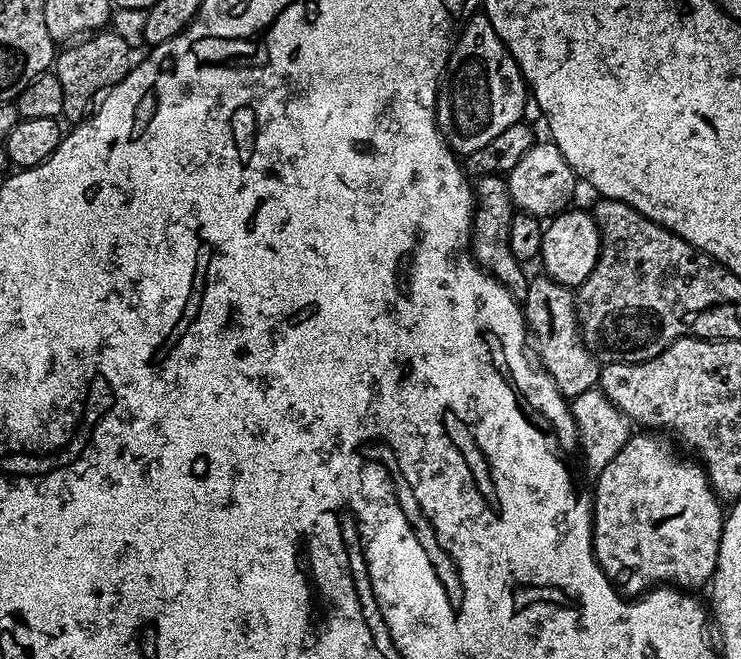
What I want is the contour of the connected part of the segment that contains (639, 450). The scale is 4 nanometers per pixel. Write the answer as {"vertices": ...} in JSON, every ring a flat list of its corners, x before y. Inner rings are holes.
{"vertices":[[640,430,628,437,626,446,618,450,618,454,611,460,610,466,606,466,596,477,596,493,591,493,592,501,592,549,596,555,596,561,600,563,600,569,606,574,617,592,625,598,635,598,644,595,645,592,657,586,671,586,681,590,696,590,709,583,712,575,716,573,716,563,718,562,718,546,722,538,724,529,725,509,715,492,712,491,712,485,708,482,708,474,695,459,679,460,672,453,671,439,663,440,663,435,653,434,648,430]]}

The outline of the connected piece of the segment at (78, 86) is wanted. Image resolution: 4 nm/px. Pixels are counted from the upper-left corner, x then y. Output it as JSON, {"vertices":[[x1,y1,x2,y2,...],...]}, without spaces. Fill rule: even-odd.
{"vertices":[[101,30,89,35,71,46,65,47,61,52,64,53,61,56,59,53,55,57,54,71,58,82,62,82,64,116,72,119,72,122,83,121,97,97,107,93,108,89,113,88,118,82,122,82,128,71,134,67,133,48,111,30],[92,99,94,99,93,104]]}

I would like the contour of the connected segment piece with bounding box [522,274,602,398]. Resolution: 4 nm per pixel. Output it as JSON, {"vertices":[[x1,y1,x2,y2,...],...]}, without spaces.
{"vertices":[[545,274,533,275,522,298,522,307,524,323,528,325,539,367,548,373,548,377,552,379,554,386,558,386,560,393,565,398,571,398,578,394,586,394,586,390,597,387,602,364,588,349,580,335,578,305,573,289]]}

